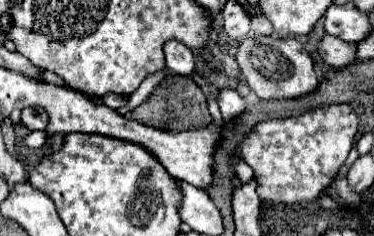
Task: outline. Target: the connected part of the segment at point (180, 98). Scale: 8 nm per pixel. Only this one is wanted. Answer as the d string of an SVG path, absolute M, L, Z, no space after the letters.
M167 75L165 81L157 87L157 91L153 91L145 103L141 103L137 109L129 111L125 117L139 121L143 125L151 125L155 129L173 131L173 133L203 129L203 127L207 127L207 123L211 123L211 113L207 109L203 91L191 77L181 77L181 75Z

